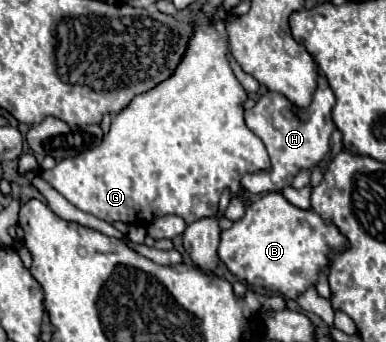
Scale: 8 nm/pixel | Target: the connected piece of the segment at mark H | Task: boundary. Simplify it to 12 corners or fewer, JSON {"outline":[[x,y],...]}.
{"outline":[[321,74],[299,110],[265,90],[245,112],[271,170],[245,174],[251,194],[281,192],[329,152],[335,96]]}

